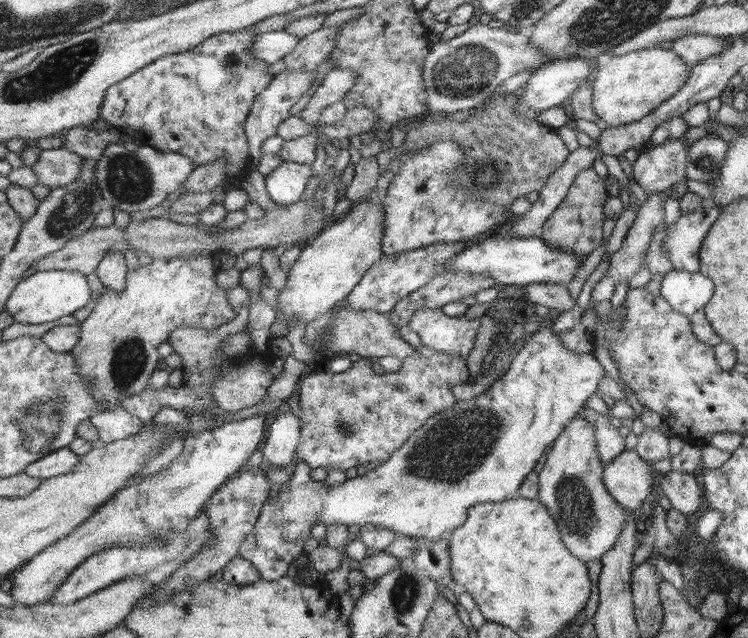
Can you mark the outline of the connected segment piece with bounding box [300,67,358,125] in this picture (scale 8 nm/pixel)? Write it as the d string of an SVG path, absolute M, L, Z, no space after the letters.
M342 67L334 68L323 80L322 86L312 96L310 103L300 113L306 121L320 124L322 111L338 101L345 100L350 90L356 86L358 71Z

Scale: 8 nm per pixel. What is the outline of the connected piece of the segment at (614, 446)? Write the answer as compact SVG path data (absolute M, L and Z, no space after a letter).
M588 406L582 407L577 416L586 418L592 424L596 436L596 450L603 467L626 450L625 438L621 437L618 429L610 423L610 416L600 414Z

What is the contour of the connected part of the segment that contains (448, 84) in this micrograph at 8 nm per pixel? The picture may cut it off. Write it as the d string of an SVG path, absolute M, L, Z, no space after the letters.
M477 23L463 34L450 40L440 40L430 49L425 78L428 88L430 112L458 112L478 107L496 86L519 72L534 72L550 60L542 50L530 44L530 38L506 26L492 28Z

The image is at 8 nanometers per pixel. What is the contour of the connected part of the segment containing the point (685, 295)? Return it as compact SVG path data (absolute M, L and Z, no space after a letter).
M670 270L662 278L660 294L674 311L689 317L706 306L714 294L714 284L700 272Z

